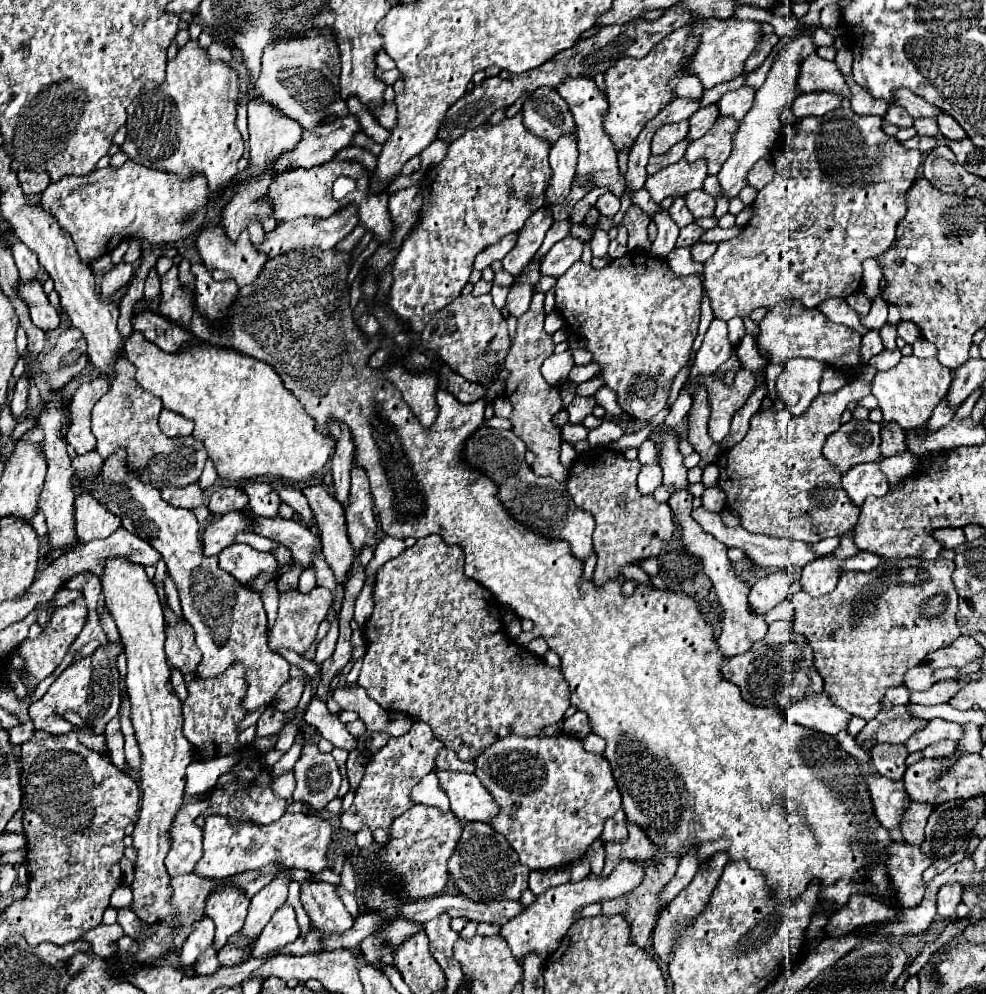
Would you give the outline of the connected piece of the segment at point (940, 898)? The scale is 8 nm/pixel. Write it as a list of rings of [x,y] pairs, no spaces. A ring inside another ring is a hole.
[[[959,882],[941,886],[941,890],[937,894],[937,914],[941,918],[953,918],[955,908],[961,902],[961,894],[963,894],[963,884],[959,884]]]

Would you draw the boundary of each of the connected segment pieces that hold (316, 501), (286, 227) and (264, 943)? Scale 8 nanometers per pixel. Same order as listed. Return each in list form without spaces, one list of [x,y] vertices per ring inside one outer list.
[[[307,486],[303,488],[313,514],[317,514],[317,522],[321,522],[321,542],[323,542],[323,556],[325,562],[331,566],[337,582],[345,586],[347,576],[353,564],[353,546],[347,538],[347,524],[343,506],[329,496],[323,486]]]
[[[349,206],[341,214],[335,214],[335,218],[327,218],[327,220],[299,218],[299,220],[293,220],[293,222],[283,222],[273,232],[269,232],[265,236],[265,242],[261,244],[259,252],[265,252],[271,258],[275,258],[279,254],[285,254],[289,250],[303,250],[303,248],[317,248],[317,250],[325,252],[325,250],[331,250],[349,232],[353,232],[355,226],[357,226],[357,212],[353,210],[353,206]]]
[[[283,904],[255,940],[253,958],[263,958],[271,952],[277,952],[287,944],[295,942],[297,938],[299,938],[299,924],[295,920],[295,912],[289,904]]]

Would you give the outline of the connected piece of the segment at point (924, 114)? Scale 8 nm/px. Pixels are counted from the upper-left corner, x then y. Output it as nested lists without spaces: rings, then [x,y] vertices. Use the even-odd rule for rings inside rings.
[[[901,88],[895,94],[895,100],[899,106],[903,106],[913,118],[937,118],[941,114],[941,110],[937,110],[937,106],[931,106],[929,102],[925,102],[923,98],[915,96],[913,92]]]

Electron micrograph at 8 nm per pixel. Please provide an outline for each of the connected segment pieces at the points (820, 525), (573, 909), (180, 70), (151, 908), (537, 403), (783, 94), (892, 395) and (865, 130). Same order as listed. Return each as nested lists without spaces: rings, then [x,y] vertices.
[[[853,378],[841,390],[833,394],[819,394],[811,406],[801,416],[791,416],[789,410],[765,410],[757,412],[751,418],[751,428],[747,436],[731,450],[721,454],[719,460],[719,488],[727,494],[727,506],[741,516],[743,528],[749,532],[761,532],[767,536],[787,536],[803,542],[819,542],[829,536],[841,536],[855,528],[859,510],[849,506],[849,498],[845,498],[845,490],[841,490],[841,476],[833,472],[821,448],[835,430],[841,426],[841,414],[845,412],[851,400],[861,400],[869,390],[869,382],[863,378]]]
[[[621,860],[615,866],[615,870],[605,878],[589,874],[585,880],[581,880],[577,884],[555,886],[549,892],[543,892],[541,896],[537,896],[535,902],[531,906],[527,906],[525,912],[521,912],[519,916],[515,916],[513,920],[503,924],[499,934],[507,940],[511,952],[513,952],[513,958],[517,960],[519,966],[523,966],[523,962],[529,954],[547,958],[549,954],[553,954],[553,950],[557,950],[561,938],[567,934],[569,926],[577,920],[581,908],[633,892],[641,884],[643,876],[645,876],[645,864],[641,860]]]
[[[189,40],[175,56],[175,60],[167,62],[167,78],[163,84],[145,90],[139,94],[127,108],[127,138],[121,144],[121,150],[137,164],[147,168],[165,170],[175,174],[179,180],[189,178],[193,174],[203,174],[209,184],[209,192],[213,198],[223,194],[229,188],[239,172],[237,162],[243,156],[245,142],[235,126],[235,106],[239,96],[237,74],[225,62],[209,62],[207,54],[195,40]]]
[[[109,556],[103,562],[103,574],[101,574],[101,594],[105,596],[105,604],[117,624],[125,656],[127,656],[127,692],[131,700],[131,722],[135,728],[135,738],[141,748],[143,756],[143,766],[141,766],[141,810],[139,818],[133,830],[133,846],[137,848],[137,868],[135,868],[135,880],[131,884],[133,890],[133,906],[131,910],[147,924],[159,922],[167,912],[173,912],[171,906],[167,904],[169,900],[169,874],[163,866],[163,860],[169,852],[169,822],[173,820],[173,814],[177,812],[177,806],[181,806],[183,800],[183,788],[185,788],[185,768],[189,766],[191,760],[191,744],[183,736],[183,714],[181,714],[181,702],[177,694],[169,688],[171,680],[171,670],[167,666],[165,658],[165,622],[163,622],[163,608],[157,596],[155,586],[149,582],[145,568],[141,564],[129,562],[125,556]]]
[[[535,292],[527,314],[523,314],[517,320],[517,336],[513,340],[513,346],[509,348],[507,358],[505,358],[505,368],[511,370],[511,376],[509,376],[507,386],[505,386],[505,396],[513,404],[513,412],[509,416],[509,420],[513,424],[513,432],[535,454],[535,462],[531,464],[533,472],[539,476],[549,476],[557,482],[565,482],[567,480],[567,468],[563,468],[559,462],[559,452],[561,452],[559,430],[551,422],[551,418],[559,410],[563,410],[563,402],[559,396],[559,388],[547,384],[539,372],[541,364],[553,354],[553,348],[555,348],[551,336],[543,330],[543,320],[545,320],[543,300],[545,300],[545,294]]]
[[[799,28],[797,34],[791,38],[791,42],[779,50],[779,54],[773,58],[773,64],[771,64],[771,70],[767,74],[767,80],[765,84],[755,92],[755,100],[753,100],[753,106],[749,108],[749,112],[745,114],[745,118],[739,122],[739,128],[737,132],[733,134],[733,150],[731,150],[731,156],[729,160],[723,164],[721,172],[717,174],[717,180],[725,192],[725,196],[733,198],[737,196],[747,184],[747,174],[749,170],[755,166],[757,160],[761,160],[763,156],[767,156],[773,148],[773,142],[777,140],[779,136],[779,130],[781,130],[781,120],[779,120],[779,114],[781,110],[793,102],[795,98],[795,90],[797,90],[797,78],[799,78],[799,72],[801,72],[801,62],[815,54],[817,46],[813,44],[813,30],[807,30],[807,28]]]
[[[903,356],[901,362],[885,372],[877,372],[873,378],[873,396],[879,400],[879,408],[883,412],[881,426],[897,424],[903,430],[911,430],[917,426],[925,426],[931,418],[935,406],[947,394],[951,386],[951,370],[941,366],[935,358],[923,360],[917,356]]]
[[[841,106],[821,118],[803,118],[801,122],[797,122],[793,126],[793,134],[789,134],[785,128],[787,136],[781,138],[771,152],[771,160],[775,164],[775,176],[763,190],[759,190],[759,194],[755,198],[755,210],[753,210],[749,224],[741,230],[741,234],[737,238],[721,242],[717,252],[705,262],[703,286],[709,292],[715,318],[725,320],[725,322],[731,320],[733,316],[743,318],[743,316],[749,316],[759,306],[773,308],[777,302],[783,302],[785,298],[799,298],[805,306],[817,308],[827,298],[847,298],[849,294],[853,294],[861,288],[861,276],[863,276],[861,264],[865,258],[875,258],[881,252],[885,252],[891,246],[891,242],[895,240],[895,226],[905,216],[905,190],[909,190],[909,186],[917,178],[917,170],[923,162],[923,156],[919,150],[903,148],[903,144],[899,144],[895,140],[895,136],[887,136],[881,130],[881,124],[883,124],[883,120],[879,116],[859,116],[849,106]]]

